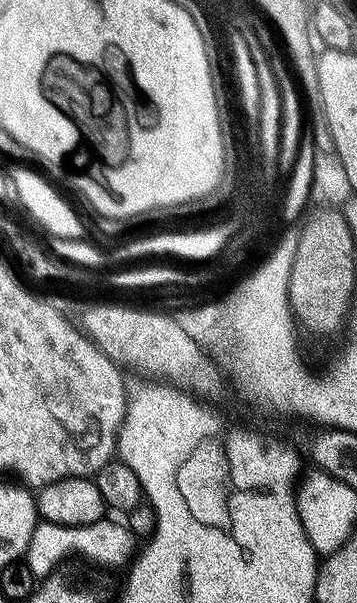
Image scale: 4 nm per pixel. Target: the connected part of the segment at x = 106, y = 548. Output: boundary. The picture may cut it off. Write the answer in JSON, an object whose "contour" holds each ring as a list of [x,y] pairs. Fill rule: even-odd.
{"contour":[[[105,517],[94,521],[88,526],[62,526],[57,523],[49,523],[47,521],[37,522],[34,529],[34,533],[31,534],[30,545],[27,547],[27,553],[24,558],[24,562],[32,573],[36,575],[38,579],[44,578],[47,575],[52,574],[54,570],[64,561],[68,555],[80,555],[84,559],[94,561],[95,566],[112,569],[108,567],[120,567],[127,566],[132,559],[135,558],[138,549],[138,540],[132,531],[128,530],[125,524],[115,523],[111,517]]]}

